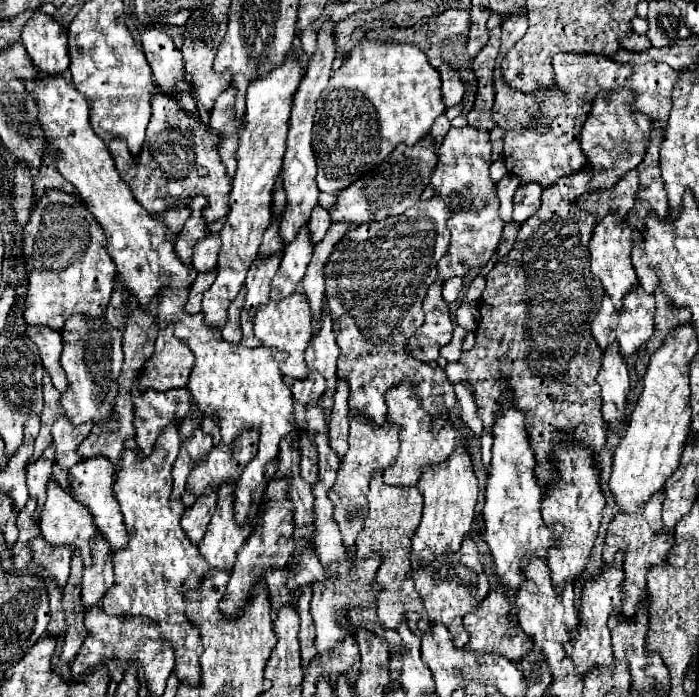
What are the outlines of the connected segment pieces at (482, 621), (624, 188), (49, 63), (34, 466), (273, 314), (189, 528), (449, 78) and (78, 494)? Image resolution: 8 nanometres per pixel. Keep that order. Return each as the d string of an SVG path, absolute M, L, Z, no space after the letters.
M503 586L491 588L489 596L485 596L485 598L487 600L477 604L477 608L463 618L463 626L469 632L467 650L471 650L471 652L477 652L477 650L499 652L499 654L505 654L511 660L523 658L525 652L533 646L533 642L529 640L529 636L523 630L519 630L519 624L509 618L511 616L511 602L507 598L505 588Z
M631 170L627 172L627 176L623 176L623 180L619 180L619 184L615 184L615 188L583 196L583 208L591 208L591 212L597 214L597 220L611 210L617 210L619 216L627 216L627 212L635 204L637 188L639 188L639 176L637 170Z
M37 10L23 26L21 42L41 74L61 74L69 68L67 30L43 10Z
M49 444L41 458L35 462L29 462L27 466L27 486L29 486L29 494L31 498L37 500L39 508L45 504L45 484L51 476L51 466L55 462L55 446Z
M293 292L291 296L283 300L269 300L267 304L259 306L255 312L255 338L261 340L263 346L273 346L281 352L285 352L285 360L281 362L281 374L293 376L293 378L305 378L307 376L307 364L305 364L305 348L311 340L311 306L305 294Z
M209 490L203 496L199 496L197 502L183 514L181 526L193 544L197 544L205 536L209 520L215 514L215 506L217 506L217 492Z
M441 64L437 70L439 70L441 82L443 82L443 86L441 86L443 102L445 102L447 108L449 108L449 106L455 106L455 104L461 102L461 98L463 98L463 92L465 92L465 90L463 90L463 82L461 82L457 70L451 68L449 64Z
M95 456L95 458L89 458L89 460L81 460L79 464L75 464L69 470L69 490L71 490L71 496L77 502L81 502L83 506L89 508L89 512L93 514L95 526L109 540L111 550L127 546L127 532L125 532L121 508L119 508L117 498L113 496L113 480L115 480L115 466L109 460L105 460L105 456Z

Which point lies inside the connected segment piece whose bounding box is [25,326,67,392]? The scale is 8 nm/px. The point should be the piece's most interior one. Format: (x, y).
(48, 340)

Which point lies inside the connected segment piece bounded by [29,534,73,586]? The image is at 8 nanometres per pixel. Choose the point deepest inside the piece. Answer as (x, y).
(55, 559)

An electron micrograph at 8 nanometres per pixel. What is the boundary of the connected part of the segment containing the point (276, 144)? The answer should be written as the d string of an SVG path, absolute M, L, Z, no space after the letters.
M291 48L283 60L283 64L275 66L269 74L257 76L251 80L247 88L247 112L245 124L241 128L239 148L237 148L237 172L233 178L231 190L231 210L227 214L227 222L221 228L221 252L217 262L217 280L205 292L203 312L205 320L211 326L221 328L227 322L227 308L239 294L245 284L245 274L251 262L257 256L259 244L263 240L263 232L271 226L273 218L273 190L281 172L285 140L289 130L289 116L293 106L293 96L305 76L303 66L297 60L295 50Z

